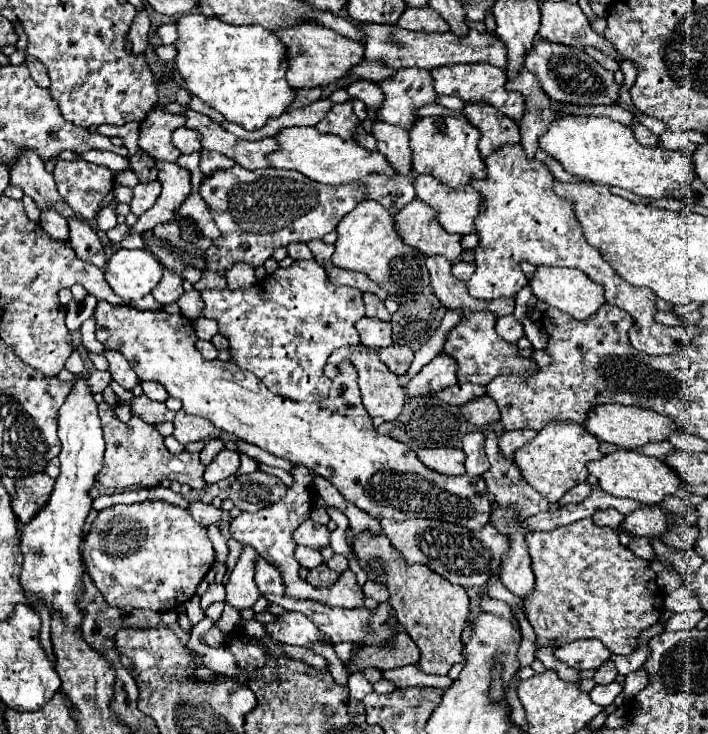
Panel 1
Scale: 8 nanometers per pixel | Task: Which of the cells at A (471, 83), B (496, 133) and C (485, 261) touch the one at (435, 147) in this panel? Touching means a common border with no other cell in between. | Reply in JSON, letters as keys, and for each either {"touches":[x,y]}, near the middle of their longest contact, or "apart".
{"A":"apart","B":{"touches":[479,137]},"C":{"touches":[485,173]}}

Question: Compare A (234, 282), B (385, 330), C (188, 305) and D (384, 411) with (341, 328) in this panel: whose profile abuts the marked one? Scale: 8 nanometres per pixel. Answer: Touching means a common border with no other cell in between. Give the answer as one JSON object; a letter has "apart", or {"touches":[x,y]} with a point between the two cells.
{"A":{"touches":[242,288]},"B":{"touches":[357,331]},"C":{"touches":[202,303]},"D":{"touches":[337,348]}}

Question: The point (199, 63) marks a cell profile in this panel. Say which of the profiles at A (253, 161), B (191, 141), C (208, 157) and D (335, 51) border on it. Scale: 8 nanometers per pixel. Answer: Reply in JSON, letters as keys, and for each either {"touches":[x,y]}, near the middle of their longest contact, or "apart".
{"A":{"touches":[187,90]},"B":"apart","C":"apart","D":{"touches":[286,61]}}

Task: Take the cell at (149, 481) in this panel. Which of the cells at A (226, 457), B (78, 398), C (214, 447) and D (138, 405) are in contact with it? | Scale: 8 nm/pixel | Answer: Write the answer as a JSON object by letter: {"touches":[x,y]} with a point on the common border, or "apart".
{"A":{"touches":[203,476]},"B":{"touches":[103,440]},"C":{"touches":[200,460]},"D":{"touches":[143,419]}}

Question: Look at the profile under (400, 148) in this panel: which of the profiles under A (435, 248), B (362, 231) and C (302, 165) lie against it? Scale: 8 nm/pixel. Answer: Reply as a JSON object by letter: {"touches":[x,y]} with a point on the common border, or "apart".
{"A":"apart","B":"apart","C":{"touches":[388,161]}}

